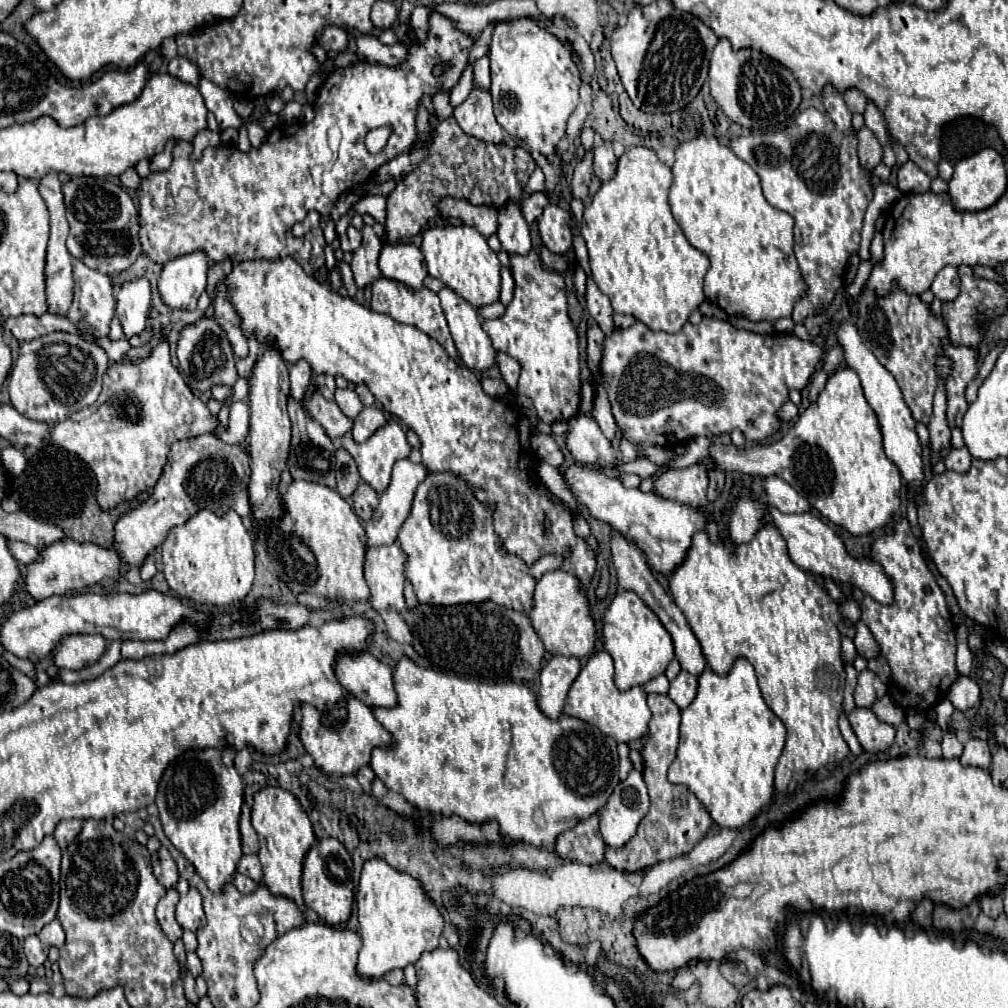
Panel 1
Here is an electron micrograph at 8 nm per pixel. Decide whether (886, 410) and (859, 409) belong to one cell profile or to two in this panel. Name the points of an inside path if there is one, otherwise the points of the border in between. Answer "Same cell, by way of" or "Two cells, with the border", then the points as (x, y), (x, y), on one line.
Two cells, with the border (847, 366), (854, 369), (857, 375), (859, 375), (865, 397), (873, 411), (877, 414), (881, 424), (883, 449), (887, 457), (901, 470), (904, 485)

